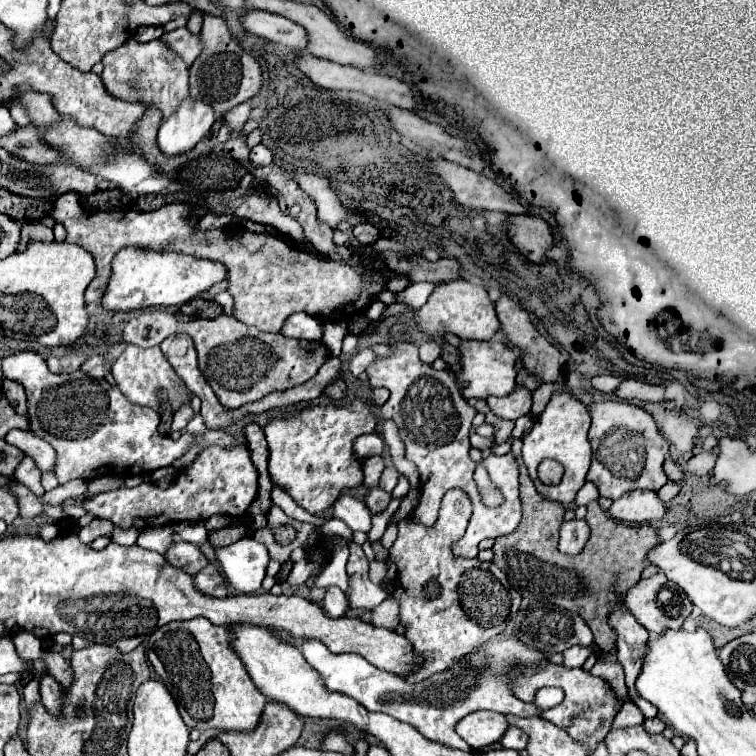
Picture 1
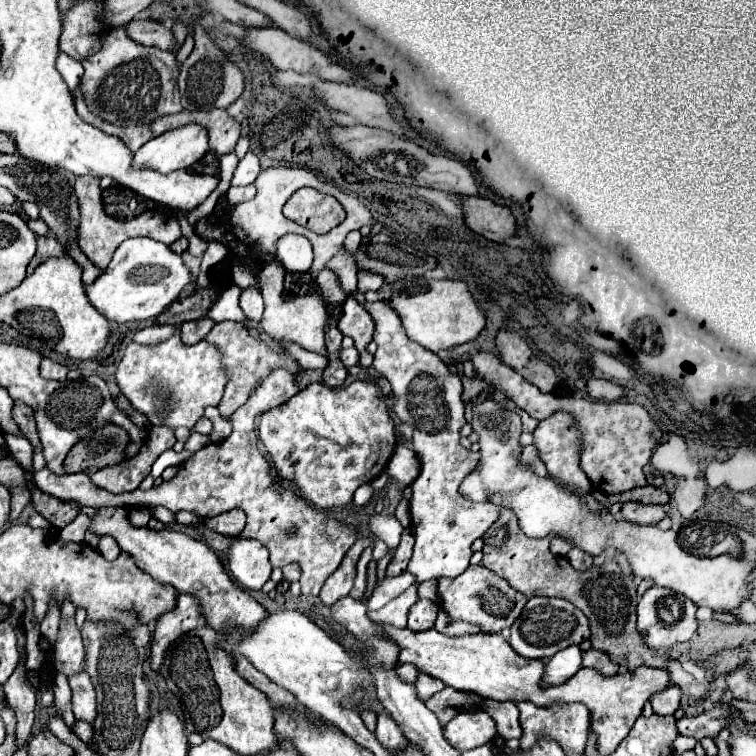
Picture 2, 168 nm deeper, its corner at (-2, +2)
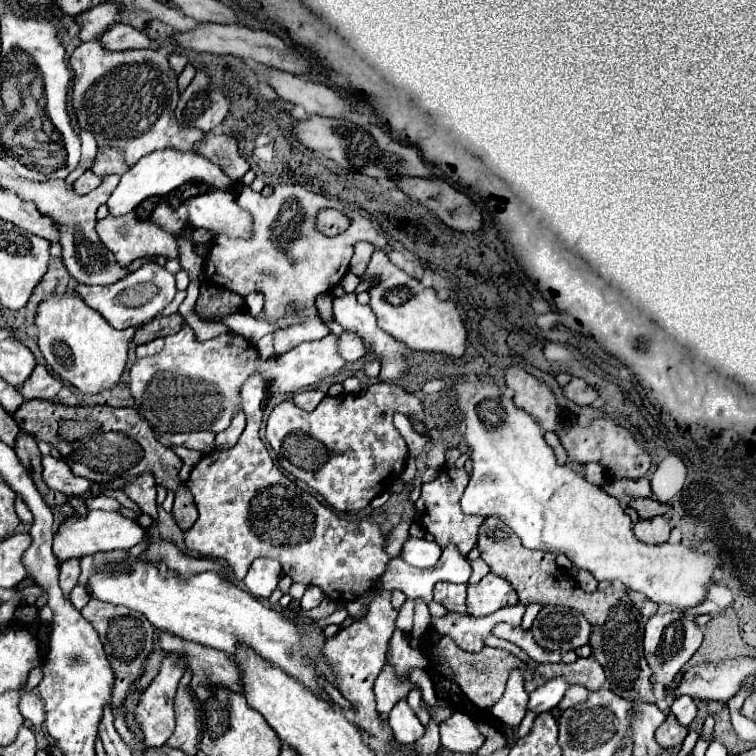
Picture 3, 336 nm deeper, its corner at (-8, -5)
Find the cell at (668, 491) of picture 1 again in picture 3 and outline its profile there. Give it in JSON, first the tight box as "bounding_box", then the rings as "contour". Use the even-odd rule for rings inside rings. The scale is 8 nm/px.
{"bounding_box":[630,499,670,519],"contour":[[[634,499],[630,501],[630,507],[638,511],[640,519],[652,519],[654,515],[666,515],[670,511],[670,505],[658,503],[654,499]]]}

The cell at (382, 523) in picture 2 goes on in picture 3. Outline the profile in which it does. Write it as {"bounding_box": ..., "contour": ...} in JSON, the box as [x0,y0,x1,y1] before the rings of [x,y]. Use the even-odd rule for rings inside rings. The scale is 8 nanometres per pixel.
{"bounding_box":[402,539,442,569],"contour":[[[408,539],[402,547],[402,559],[414,567],[430,569],[438,563],[442,549],[436,541],[426,539]]]}

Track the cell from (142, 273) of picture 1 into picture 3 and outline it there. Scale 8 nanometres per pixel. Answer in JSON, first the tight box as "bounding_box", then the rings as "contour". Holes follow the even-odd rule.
{"bounding_box":[76,261,176,329],"contour":[[[146,261],[138,271],[130,273],[126,279],[114,285],[76,285],[76,295],[84,299],[88,307],[98,311],[114,329],[128,329],[132,325],[144,325],[152,321],[176,295],[174,275],[168,273],[162,265]]]}

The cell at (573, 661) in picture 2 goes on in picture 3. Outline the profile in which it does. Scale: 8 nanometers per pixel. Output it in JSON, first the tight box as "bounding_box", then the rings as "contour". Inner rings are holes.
{"bounding_box":[526,679,568,715],"contour":[[[564,679],[548,681],[546,687],[538,687],[536,691],[530,693],[530,701],[528,701],[526,711],[534,711],[536,715],[540,715],[544,711],[554,709],[560,703],[560,699],[564,697],[566,689],[568,689],[568,683],[564,683]]]}

